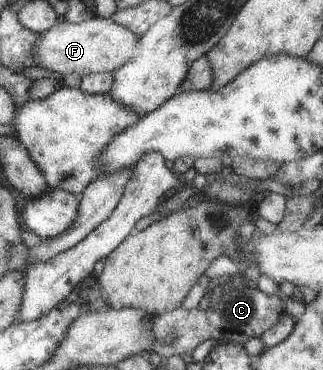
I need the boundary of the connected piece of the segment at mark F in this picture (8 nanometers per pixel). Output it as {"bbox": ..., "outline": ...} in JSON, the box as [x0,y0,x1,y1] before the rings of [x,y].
{"bbox":[31,16,137,77],"outline":[[[91,16],[79,24],[58,22],[49,30],[40,32],[35,40],[35,46],[31,48],[31,60],[35,62],[35,66],[59,72],[62,76],[77,73],[82,77],[93,73],[112,72],[133,58],[137,42],[137,34],[119,26],[111,18]]]}

